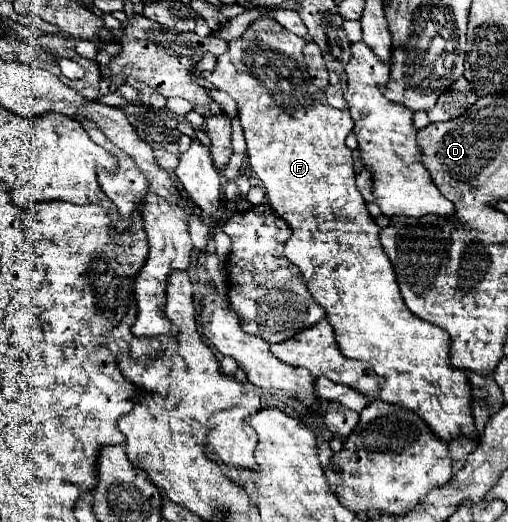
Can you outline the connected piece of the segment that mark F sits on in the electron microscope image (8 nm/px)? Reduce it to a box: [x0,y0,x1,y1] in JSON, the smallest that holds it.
[201,29,475,441]

